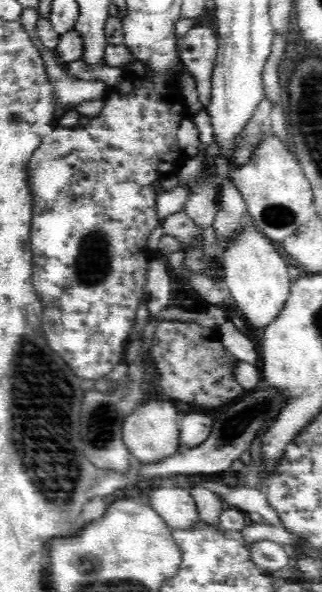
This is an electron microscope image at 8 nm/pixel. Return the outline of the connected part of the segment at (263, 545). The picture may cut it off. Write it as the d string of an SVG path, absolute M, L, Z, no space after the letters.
M261 541L249 545L250 559L266 574L280 572L288 573L293 568L293 562L289 559L284 547L273 541Z

